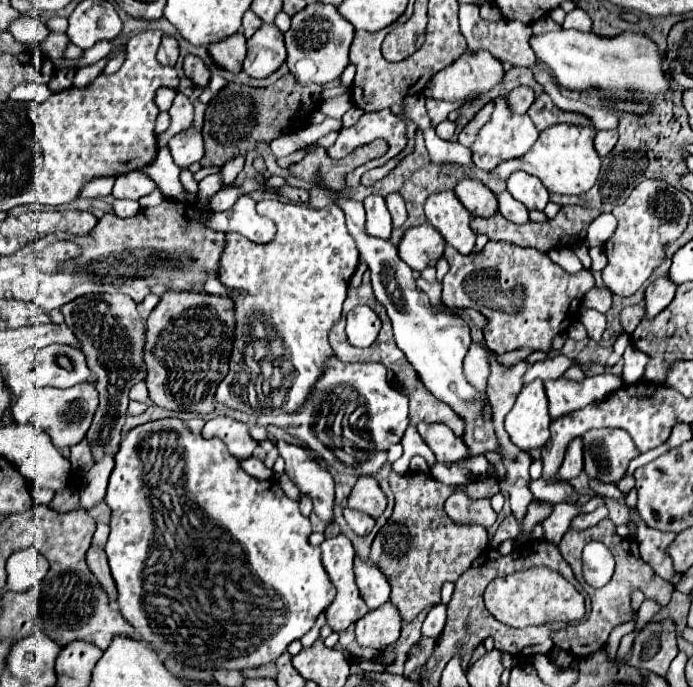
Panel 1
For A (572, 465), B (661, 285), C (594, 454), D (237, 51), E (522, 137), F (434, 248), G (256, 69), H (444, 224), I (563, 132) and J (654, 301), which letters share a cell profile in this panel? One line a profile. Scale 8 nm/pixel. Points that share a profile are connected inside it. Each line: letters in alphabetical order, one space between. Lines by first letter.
A
B J
C
D
E
F
G
H
I

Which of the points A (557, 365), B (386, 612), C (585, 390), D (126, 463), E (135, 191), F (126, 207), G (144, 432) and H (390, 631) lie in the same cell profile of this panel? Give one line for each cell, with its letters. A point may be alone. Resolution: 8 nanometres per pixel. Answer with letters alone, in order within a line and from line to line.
A
B H
C
D G
E
F

